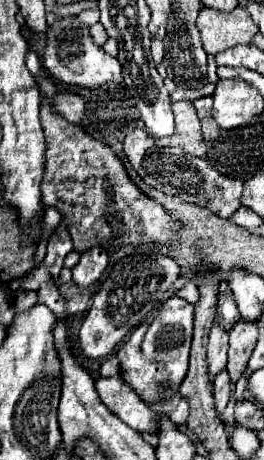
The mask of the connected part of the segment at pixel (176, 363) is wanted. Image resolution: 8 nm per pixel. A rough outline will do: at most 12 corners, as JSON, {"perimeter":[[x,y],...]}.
{"perimeter":[[170,297],[118,349],[122,379],[164,397],[188,371],[194,305]]}

